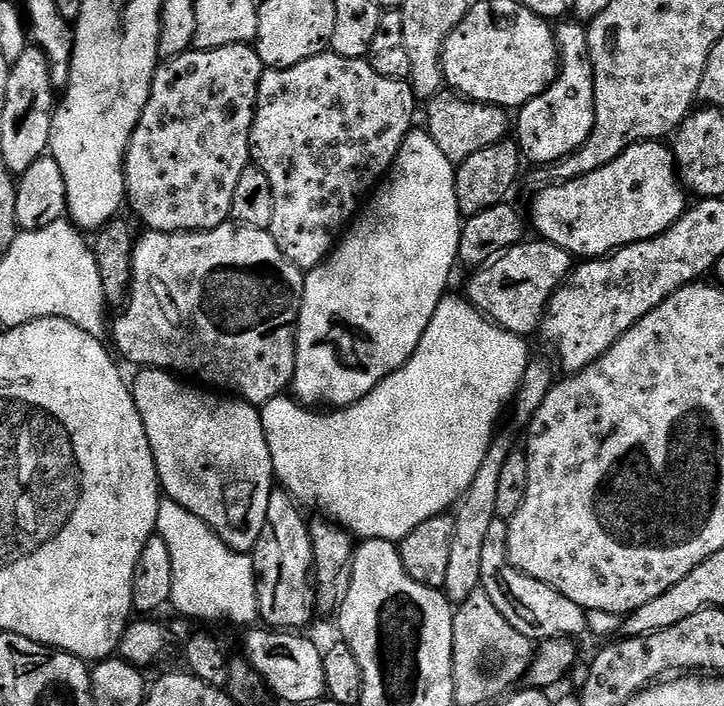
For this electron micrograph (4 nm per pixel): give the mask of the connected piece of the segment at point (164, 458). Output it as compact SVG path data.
M144 368L137 372L140 373L130 380L132 397L154 454L156 478L163 495L202 518L233 552L251 553L262 534L262 526L266 526L266 510L270 507L270 494L276 480L270 446L266 446L266 434L262 430L260 408L247 400L193 386L163 368Z

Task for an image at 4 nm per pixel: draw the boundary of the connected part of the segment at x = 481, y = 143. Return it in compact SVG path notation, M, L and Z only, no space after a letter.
M442 90L427 101L428 124L426 131L438 150L446 154L453 166L459 166L478 150L486 150L486 146L494 146L505 139L510 132L510 116L507 111L493 104L478 104L475 100L465 100L463 96L451 91Z

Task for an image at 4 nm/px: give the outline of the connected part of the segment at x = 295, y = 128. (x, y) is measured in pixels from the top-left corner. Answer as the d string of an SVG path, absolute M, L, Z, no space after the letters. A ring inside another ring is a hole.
M331 50L314 58L306 58L306 62L298 62L298 66L265 71L256 95L256 113L248 143L250 160L255 167L262 170L262 174L266 174L266 178L270 178L270 190L274 190L274 218L270 231L274 242L278 242L278 250L282 250L282 254L286 254L286 258L290 258L290 262L294 262L296 268L311 270L327 260L328 253L336 247L340 237L344 235L348 225L365 203L366 197L377 187L378 182L384 179L388 169L396 161L402 142L408 137L408 133L413 131L412 119L416 116L416 107L418 101L412 93L412 85L408 80L382 78L378 70L368 65L367 59L342 58Z

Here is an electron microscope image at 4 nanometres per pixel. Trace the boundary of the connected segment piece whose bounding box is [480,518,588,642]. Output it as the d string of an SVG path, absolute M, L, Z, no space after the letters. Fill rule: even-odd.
M497 518L490 524L485 545L482 546L481 575L481 591L487 594L494 608L510 623L511 628L527 640L569 639L587 633L588 619L584 608L545 583L531 580L509 562L508 523L505 520Z

